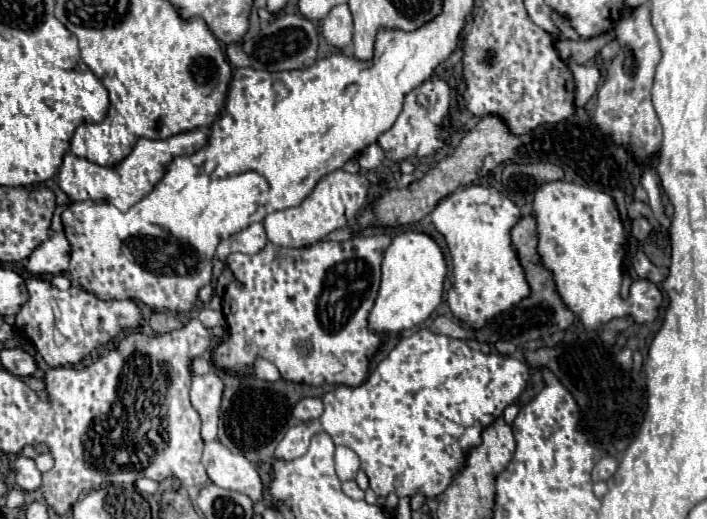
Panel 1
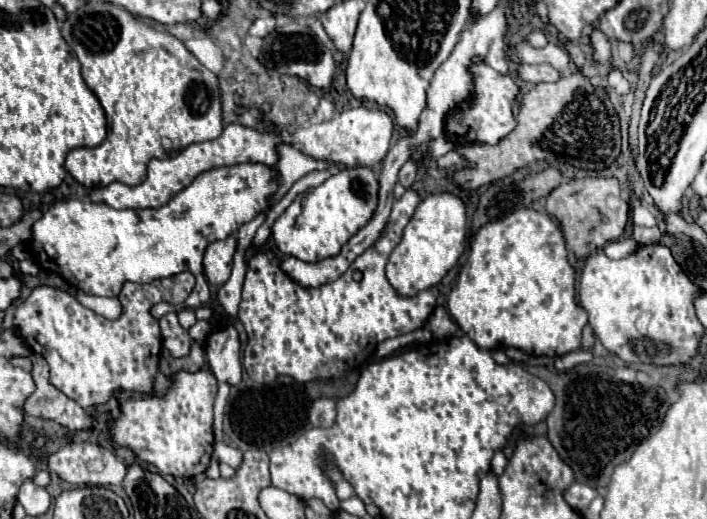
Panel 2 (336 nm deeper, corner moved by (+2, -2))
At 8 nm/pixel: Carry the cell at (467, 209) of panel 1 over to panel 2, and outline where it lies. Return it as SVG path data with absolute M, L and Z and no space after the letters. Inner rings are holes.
M520 208L504 220L490 222L476 232L468 262L460 270L458 282L450 292L448 310L480 350L518 348L534 356L564 356L580 350L582 328L588 322L586 310L576 302L574 282L576 272L568 262L566 242L560 228L546 212Z

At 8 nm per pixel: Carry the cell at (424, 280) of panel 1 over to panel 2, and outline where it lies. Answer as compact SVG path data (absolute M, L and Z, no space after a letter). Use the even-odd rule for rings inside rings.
M450 192L430 194L418 204L412 220L404 228L404 236L400 244L390 254L386 266L386 276L390 284L402 296L414 296L430 286L436 286L464 252L464 238L466 238L464 200Z

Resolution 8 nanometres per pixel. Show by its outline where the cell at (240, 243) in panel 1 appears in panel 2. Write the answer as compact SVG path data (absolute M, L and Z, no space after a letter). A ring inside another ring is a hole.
M228 236L224 240L212 242L204 252L202 264L207 281L213 285L223 285L230 277L228 268L232 266L232 256L236 252L236 238Z

